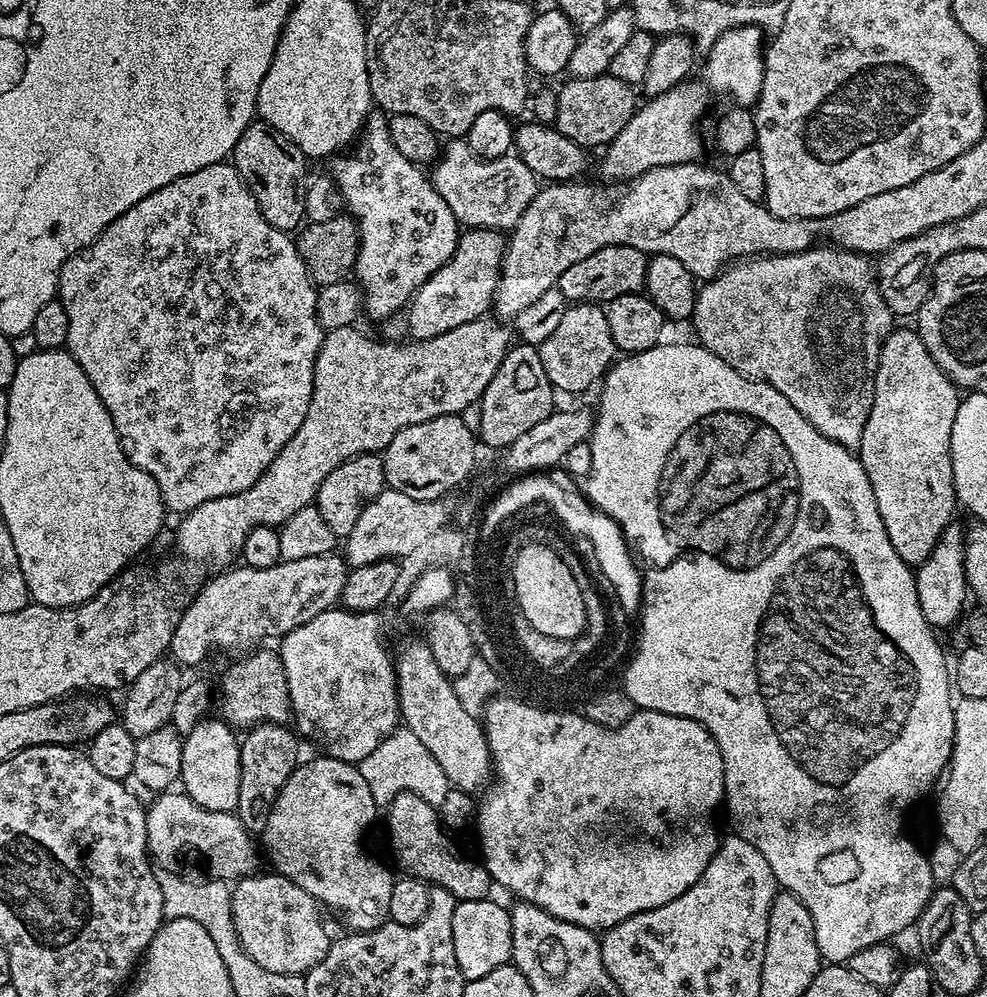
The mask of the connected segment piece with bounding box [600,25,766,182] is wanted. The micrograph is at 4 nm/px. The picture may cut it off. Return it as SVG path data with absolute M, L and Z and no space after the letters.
M744 25L726 30L703 57L705 85L696 80L697 78L689 78L666 90L666 94L658 94L647 99L644 102L646 104L641 103L630 122L622 126L622 134L618 134L618 138L614 138L603 149L601 174L608 180L631 182L643 172L660 166L699 161L704 152L704 140L700 137L700 119L708 108L708 88L720 96L729 96L737 105L755 105L762 90L765 51L765 33L756 26Z

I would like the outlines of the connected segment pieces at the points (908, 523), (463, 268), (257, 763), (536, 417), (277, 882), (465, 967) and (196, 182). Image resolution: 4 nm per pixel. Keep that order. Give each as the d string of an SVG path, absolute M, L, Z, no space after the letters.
M893 327L887 338L884 339L884 345L878 358L878 370L874 382L874 406L870 410L870 418L866 418L866 430L862 430L862 442L858 449L858 455L862 466L866 470L866 478L870 478L870 486L874 490L874 502L878 502L878 514L882 514L882 526L886 526L886 538L890 538L890 546L894 546L898 558L902 558L902 562L906 562L909 566L919 566L922 562L926 562L926 558L930 558L930 550L934 550L934 546L938 546L946 526L953 523L955 516L952 515L955 514L956 508L958 509L956 487L952 477L950 430L954 430L954 414L958 414L961 399L962 396L957 385L953 384L952 379L936 365L930 350L926 350L926 342L922 342L922 338L915 327Z
M469 228L459 233L452 257L417 290L402 313L407 339L429 340L454 330L466 322L474 322L493 307L500 267L504 265L506 236L494 228Z
M257 724L255 728L249 728L243 733L240 740L240 781L235 813L247 832L263 833L273 802L301 759L299 742L297 733L282 724Z
M516 342L509 347L502 358L502 366L498 366L494 378L490 378L490 386L479 398L482 410L478 440L488 448L507 450L526 430L538 426L554 410L552 404L554 389L550 378L546 378L546 370L542 370L542 358L539 347L535 344Z
M264 875L246 876L232 888L232 917L240 945L258 966L274 970L274 974L303 976L326 958L330 943L328 928L320 917L321 905L285 876Z
M495 898L487 900L461 900L457 903L452 919L454 930L454 958L458 958L458 970L462 970L465 981L486 978L490 970L498 970L498 966L509 963L512 959L512 927L510 911L503 908Z
M228 162L206 166L202 170L194 170L194 174L174 178L174 182L162 186L162 190L154 190L154 194L142 198L142 202L130 206L130 210L126 210L126 214L122 214L117 220L110 222L110 226L106 226L106 230L102 230L100 237L89 248L84 248L78 254L74 254L60 267L58 298L62 302L62 306L66 306L66 314L70 318L70 334L68 335L66 351L75 358L78 366L82 366L86 378L90 378L90 386L94 386L98 398L102 398L102 406L106 406L106 410L114 422L114 430L118 434L120 445L128 461L134 466L146 470L150 474L150 478L154 478L154 482L158 482L158 490L164 499L164 507L169 513L183 514L202 506L202 502L210 502L210 498L226 498L230 494L250 490L250 486L254 486L254 482L258 482L258 478L262 478L262 474L270 466L270 462L274 462L278 450L282 450L282 446L286 446L286 442L290 442L290 438L294 438L302 418L306 418L306 410L312 397L314 362L318 358L318 350L324 341L325 329L320 327L316 317L317 291L317 285L312 283L312 275L306 270L306 262L302 262L302 258L298 254L295 239L289 233L270 226L270 222L266 222L266 218L262 218L262 210L258 210L258 202L254 202L254 194L250 194L243 178Z

